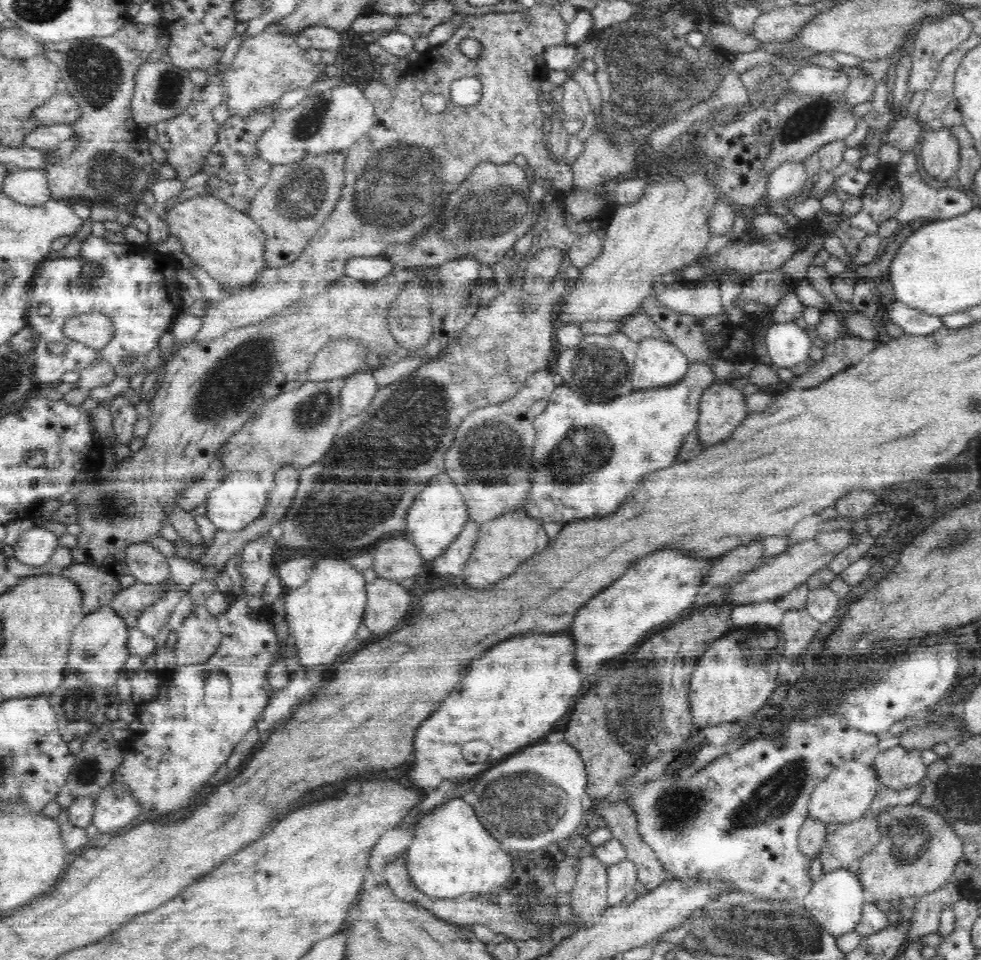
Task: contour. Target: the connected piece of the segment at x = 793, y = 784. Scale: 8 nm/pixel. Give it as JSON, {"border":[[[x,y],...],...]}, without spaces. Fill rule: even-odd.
{"border":[[[821,716],[816,718],[808,718],[808,720],[792,720],[784,732],[766,738],[754,738],[750,742],[746,742],[744,746],[736,748],[734,752],[723,750],[719,753],[718,758],[710,762],[708,766],[697,770],[694,776],[690,778],[676,778],[672,776],[670,780],[654,780],[648,782],[638,795],[632,796],[627,801],[632,813],[638,819],[638,831],[640,831],[641,839],[648,843],[652,850],[656,853],[665,871],[669,873],[669,878],[691,878],[692,880],[699,880],[700,883],[712,883],[714,880],[721,880],[722,883],[732,883],[732,887],[740,892],[748,892],[754,896],[760,896],[768,899],[776,899],[776,901],[800,901],[810,893],[813,886],[812,876],[810,875],[811,861],[806,854],[798,849],[798,837],[804,822],[809,819],[809,806],[811,795],[814,793],[816,786],[819,786],[834,770],[836,767],[841,766],[843,763],[855,760],[865,750],[875,748],[878,745],[879,739],[876,734],[870,734],[856,730],[848,726],[841,718],[837,716]]]}

